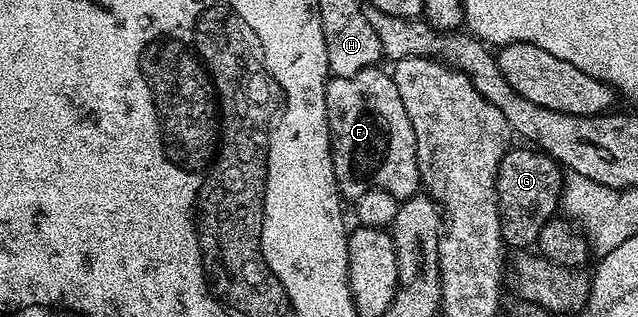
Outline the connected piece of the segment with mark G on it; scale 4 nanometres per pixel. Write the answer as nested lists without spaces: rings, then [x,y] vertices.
[[[535,147],[508,148],[495,176],[495,195],[499,204],[501,235],[512,250],[523,251],[534,246],[545,223],[556,216],[563,196],[564,170],[560,162]]]

